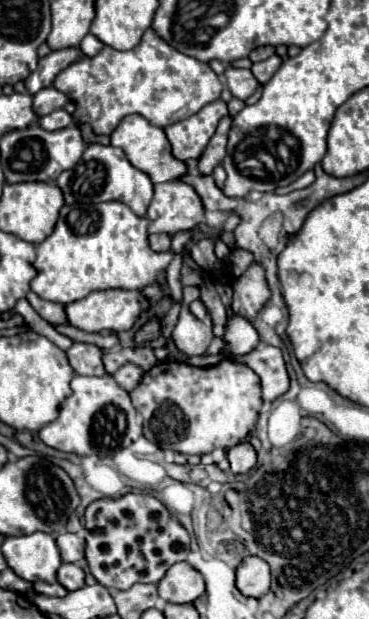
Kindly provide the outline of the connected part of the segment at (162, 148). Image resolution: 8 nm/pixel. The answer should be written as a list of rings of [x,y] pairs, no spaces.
[[[130,114],[126,116],[116,130],[110,134],[110,142],[118,148],[122,148],[126,152],[126,158],[130,160],[130,164],[134,164],[138,170],[146,172],[152,182],[166,182],[166,180],[176,180],[180,174],[186,172],[186,164],[180,160],[174,160],[174,156],[170,156],[170,144],[164,136],[164,130],[150,124],[144,116],[140,114]]]

